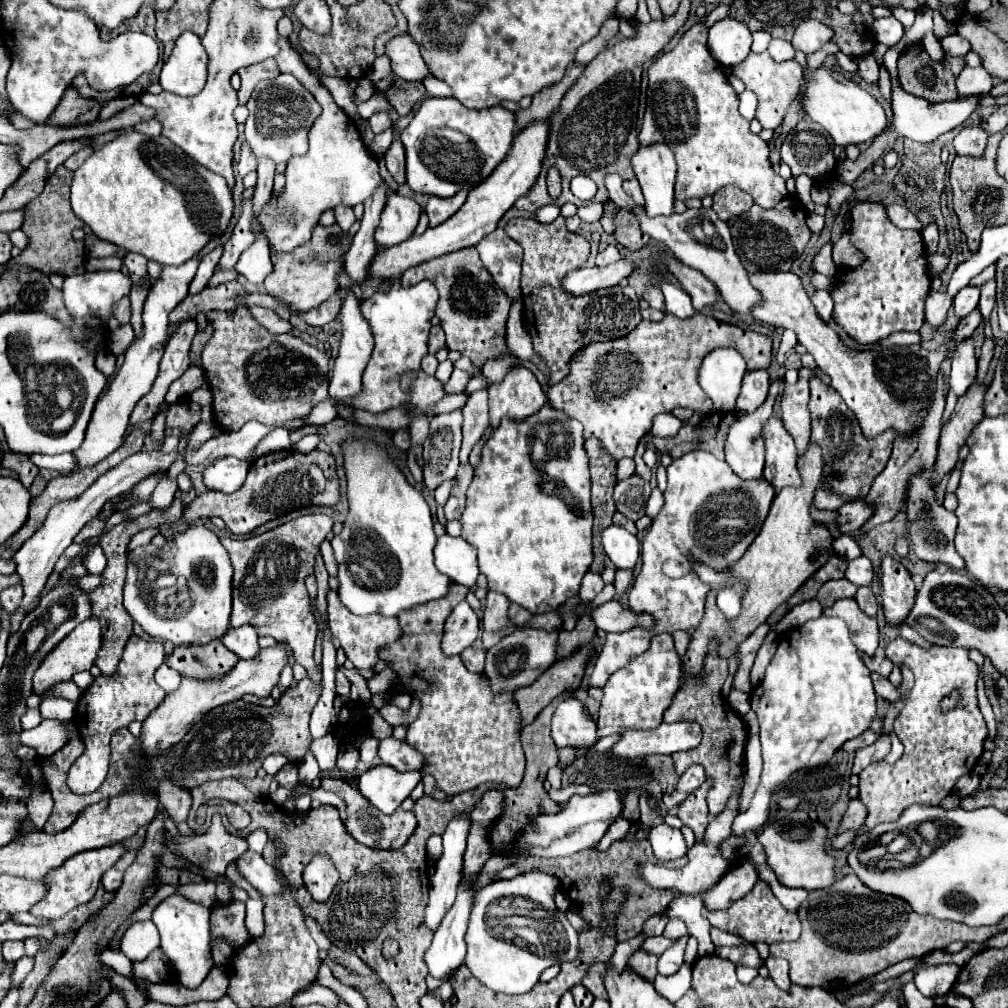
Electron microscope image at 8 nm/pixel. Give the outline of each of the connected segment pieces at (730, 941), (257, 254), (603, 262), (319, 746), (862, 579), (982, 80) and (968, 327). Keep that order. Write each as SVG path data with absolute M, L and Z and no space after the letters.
M712 928L710 930L710 938L712 938L712 944L716 948L720 948L720 946L740 946L740 944L748 944L746 940L740 940L738 936L728 936L728 932L720 932L718 928Z
M252 220L252 230L256 234L256 242L242 252L240 260L236 262L234 270L248 278L252 284L262 284L264 278L274 270L274 264L270 260L270 250L264 240L264 236L258 234L258 224Z
M610 244L610 246L606 246L606 250L598 252L596 266L608 266L608 264L612 264L616 260L620 260L620 252L618 252L618 248L614 244Z
M326 734L318 740L312 740L312 754L320 766L320 770L332 770L336 766L336 754L338 754L338 738L334 734Z
M860 556L852 562L848 562L848 570L846 570L846 578L856 584L856 586L870 586L872 578L874 578L874 568L872 562L866 556Z
M966 66L956 78L956 88L958 88L960 96L988 94L992 90L992 78L982 66L980 68Z
M974 310L974 312L970 312L966 318L962 318L962 322L958 324L958 330L956 330L956 342L970 338L972 332L978 328L980 322L982 322L982 316L980 316L978 310Z

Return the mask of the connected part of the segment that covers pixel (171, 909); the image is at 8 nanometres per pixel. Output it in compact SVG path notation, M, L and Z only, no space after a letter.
M172 894L154 908L152 922L156 924L162 938L160 948L176 968L176 980L186 988L198 988L214 966L210 954L210 908L180 894Z

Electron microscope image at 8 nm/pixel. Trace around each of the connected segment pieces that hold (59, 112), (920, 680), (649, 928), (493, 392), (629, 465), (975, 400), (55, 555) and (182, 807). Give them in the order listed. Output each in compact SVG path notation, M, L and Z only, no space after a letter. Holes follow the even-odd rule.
M68 88L48 118L46 124L52 126L76 126L76 124L92 124L98 120L98 112L104 104L96 100L84 100L74 88Z
M896 638L886 646L886 656L898 668L908 666L916 676L916 684L894 722L894 734L904 744L902 758L896 764L874 762L860 772L858 798L866 806L868 828L896 820L910 804L926 802L938 806L944 796L954 792L956 782L972 772L984 752L982 742L988 736L976 698L978 666L968 658L968 650L954 646L924 650L904 638ZM952 692L958 692L958 704L952 710L942 710L940 700Z
M665 913L652 916L645 922L641 934L646 934L649 937L662 935L668 920L669 918Z
M512 368L504 382L490 386L490 424L496 428L502 416L524 420L536 414L546 400L548 396L528 368Z
M622 458L618 462L618 480L630 478L634 474L634 460L632 458Z
M972 384L964 396L958 398L958 404L950 416L950 420L942 426L940 442L938 442L938 456L934 470L930 474L932 484L938 484L944 476L948 476L956 462L958 450L966 444L966 438L974 430L974 426L984 418L982 414L982 398L984 398L984 384Z
M150 450L150 452L138 452L134 456L128 456L126 460L122 460L118 466L110 468L108 472L104 472L86 492L82 492L78 498L74 500L64 500L64 502L58 502L50 508L50 514L46 518L46 522L42 524L42 528L22 544L22 548L12 556L12 562L16 564L16 572L22 576L22 586L24 586L24 600L22 600L22 606L30 606L34 602L34 598L40 594L40 590L44 590L52 570L54 570L54 564L56 560L60 558L60 554L72 544L74 536L84 528L84 524L88 524L90 520L94 520L102 506L116 498L118 494L122 494L124 490L132 488L134 484L138 484L140 480L144 480L146 476L150 476L152 472L158 472L158 470L166 470L172 466L174 458L176 458L178 452L174 454L160 454L160 450Z
M162 780L158 786L158 798L160 798L162 808L174 822L186 820L190 804L192 804L192 796L188 788L178 786L172 780Z

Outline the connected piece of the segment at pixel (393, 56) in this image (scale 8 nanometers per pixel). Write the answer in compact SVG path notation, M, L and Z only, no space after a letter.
M408 34L396 36L386 42L386 56L392 62L392 72L400 80L422 80L428 74L428 66L424 64L420 50L412 42Z

